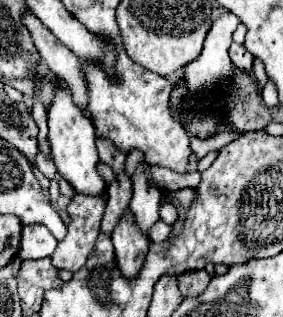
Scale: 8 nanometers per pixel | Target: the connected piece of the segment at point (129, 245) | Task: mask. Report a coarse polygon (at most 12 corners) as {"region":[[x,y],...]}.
{"region":[[130,210],[112,234],[118,268],[134,280],[144,266],[148,240]]}

